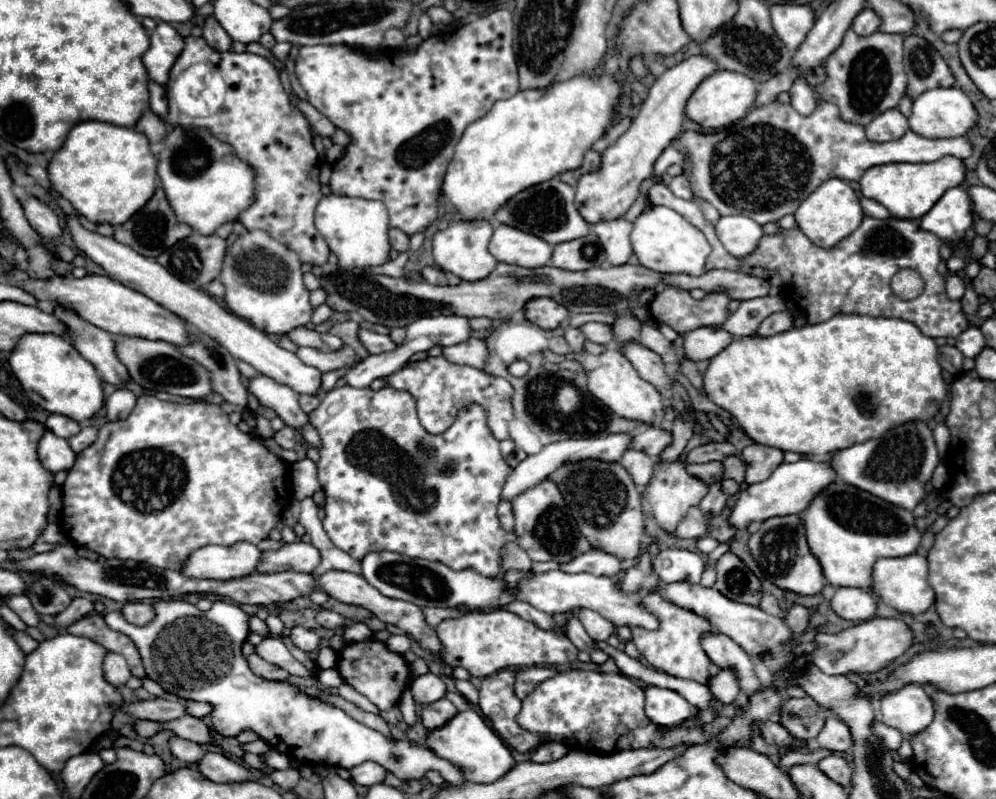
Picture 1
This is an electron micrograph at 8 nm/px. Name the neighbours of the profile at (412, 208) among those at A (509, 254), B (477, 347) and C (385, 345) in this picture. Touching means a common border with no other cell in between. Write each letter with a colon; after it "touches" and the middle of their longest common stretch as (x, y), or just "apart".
A: apart
B: apart
C: apart

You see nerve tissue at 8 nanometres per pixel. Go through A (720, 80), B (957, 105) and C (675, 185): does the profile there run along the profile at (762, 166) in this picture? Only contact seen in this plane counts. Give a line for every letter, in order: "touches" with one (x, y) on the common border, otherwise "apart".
A: touches (736, 120)
B: touches (936, 138)
C: touches (689, 184)

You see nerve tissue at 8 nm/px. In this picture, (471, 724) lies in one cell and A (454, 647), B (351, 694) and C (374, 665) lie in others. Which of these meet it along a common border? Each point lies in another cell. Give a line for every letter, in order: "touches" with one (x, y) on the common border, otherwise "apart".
A: apart
B: apart
C: apart

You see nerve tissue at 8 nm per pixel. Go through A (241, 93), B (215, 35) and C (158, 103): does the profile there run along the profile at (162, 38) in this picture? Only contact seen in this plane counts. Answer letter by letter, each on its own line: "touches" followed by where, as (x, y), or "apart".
A: touches (177, 58)
B: apart
C: touches (158, 82)

